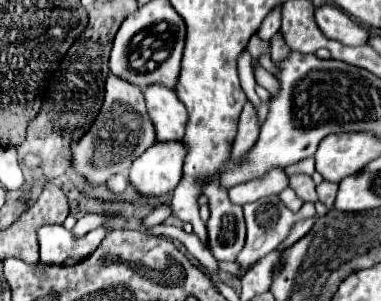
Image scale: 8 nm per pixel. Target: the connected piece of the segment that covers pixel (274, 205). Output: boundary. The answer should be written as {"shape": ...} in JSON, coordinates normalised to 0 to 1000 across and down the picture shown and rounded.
{"shape":[[[709,648],[709,654],[688,654],[688,661],[667,668],[667,674],[640,681],[640,721],[646,721],[646,807],[640,807],[635,834],[625,841],[625,854],[619,854],[619,880],[630,880],[630,894],[651,894],[677,860],[703,847],[709,834],[719,834],[761,781],[761,767],[766,767],[766,754],[777,741],[829,721],[829,708],[824,708],[819,674],[798,674],[782,708],[766,708],[761,694],[751,694],[735,674],[735,661],[724,648]]]}

